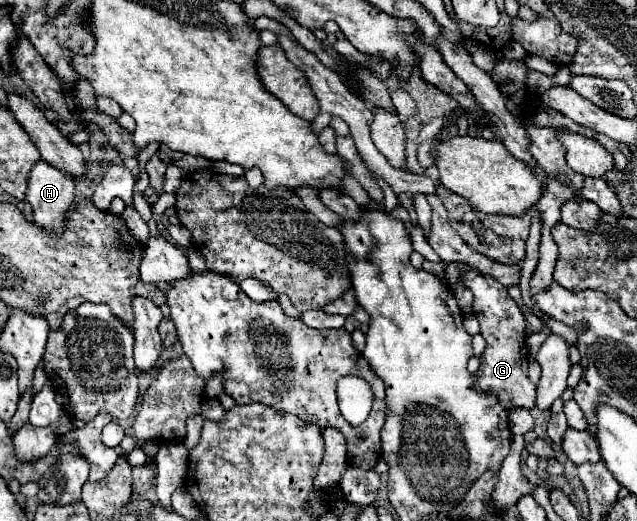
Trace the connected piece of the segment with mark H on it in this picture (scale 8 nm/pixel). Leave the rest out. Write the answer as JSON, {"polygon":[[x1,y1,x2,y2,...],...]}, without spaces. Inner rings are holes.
{"polygon":[[37,161,31,169,27,203,33,207,33,223,47,233,61,235,65,213,75,199,75,179]]}

